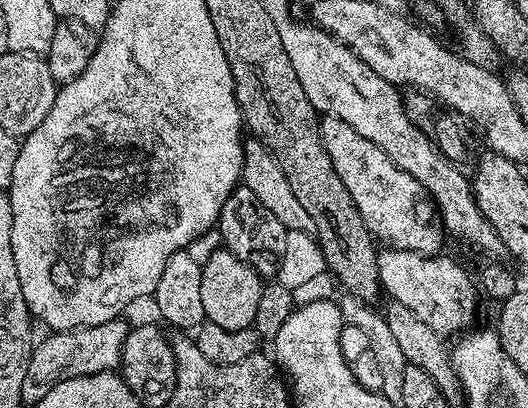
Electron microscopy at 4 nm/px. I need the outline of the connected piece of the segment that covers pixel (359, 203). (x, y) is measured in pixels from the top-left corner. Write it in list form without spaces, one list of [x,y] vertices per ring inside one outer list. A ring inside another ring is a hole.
[[[323,116],[322,142],[324,151],[328,151],[328,159],[332,159],[332,167],[336,167],[336,175],[348,187],[348,195],[352,195],[352,203],[356,203],[356,211],[360,211],[360,219],[374,234],[379,242],[395,249],[407,249],[413,253],[434,255],[439,252],[442,245],[443,234],[439,226],[425,225],[418,221],[418,196],[423,196],[424,190],[412,175],[398,169],[376,143],[364,139],[364,135],[352,131],[344,119]],[[438,229],[439,233],[438,234]]]

